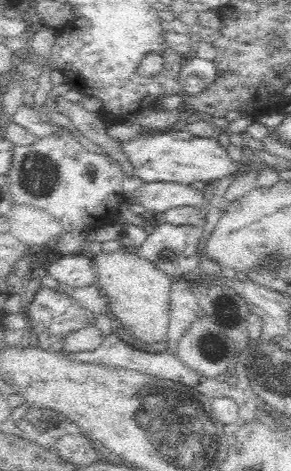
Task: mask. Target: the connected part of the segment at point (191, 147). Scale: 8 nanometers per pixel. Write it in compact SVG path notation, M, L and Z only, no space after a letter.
M173 127L166 132L142 133L128 140L118 140L118 143L128 163L132 165L133 176L143 182L175 182L188 185L194 180L201 180L215 183L230 174L246 171L238 171L238 165L230 159L218 140L191 135L183 128Z

